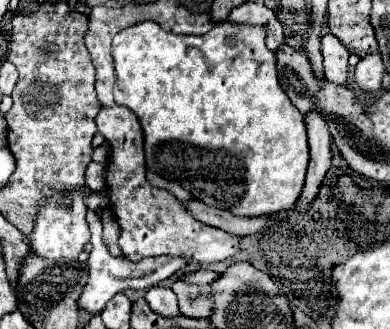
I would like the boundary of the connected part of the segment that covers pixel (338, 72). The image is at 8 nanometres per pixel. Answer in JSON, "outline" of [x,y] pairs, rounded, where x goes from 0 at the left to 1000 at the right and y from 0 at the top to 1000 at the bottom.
{"outline":[[[849,103],[823,116],[823,164],[828,164],[828,207],[833,237],[859,255],[885,255],[895,237],[895,152]]]}

